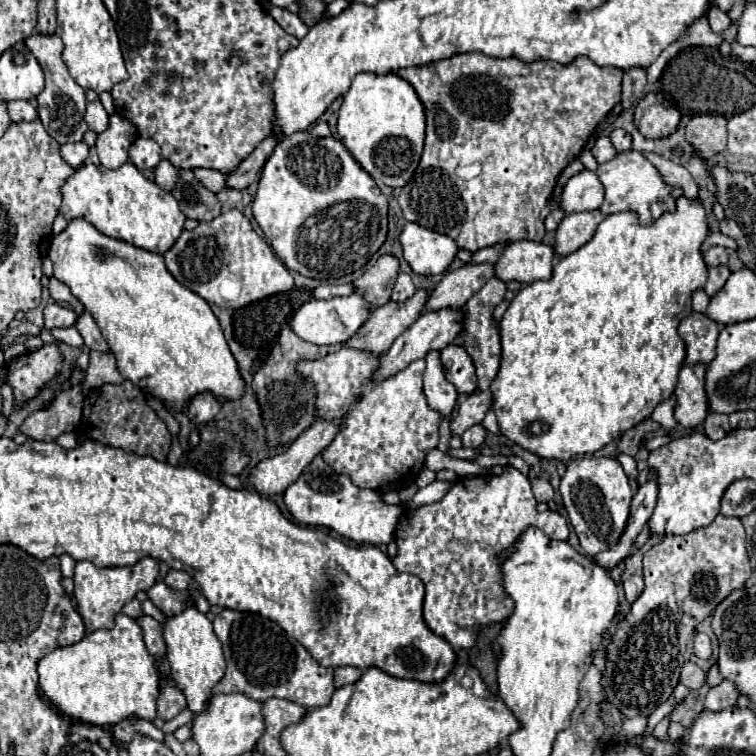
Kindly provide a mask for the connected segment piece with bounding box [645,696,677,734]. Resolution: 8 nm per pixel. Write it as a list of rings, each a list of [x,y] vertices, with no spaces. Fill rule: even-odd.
[[[671,696],[667,702],[663,702],[663,704],[661,704],[661,706],[659,706],[651,716],[649,716],[649,726],[647,726],[645,734],[651,734],[651,730],[655,728],[655,724],[657,724],[657,722],[661,722],[665,716],[669,716],[669,714],[671,714],[671,710],[675,708],[675,704],[677,704],[677,702],[675,702],[675,696]]]

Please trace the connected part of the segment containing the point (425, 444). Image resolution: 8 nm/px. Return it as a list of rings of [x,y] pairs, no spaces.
[[[343,346],[341,350],[327,354],[323,358],[317,358],[317,360],[301,360],[301,362],[297,362],[295,370],[303,380],[313,382],[315,418],[343,420],[339,434],[333,438],[333,442],[321,452],[321,455],[315,457],[310,465],[311,470],[324,470],[329,464],[337,474],[347,474],[355,486],[385,492],[389,488],[403,488],[403,484],[413,482],[415,476],[421,472],[427,452],[433,450],[439,442],[441,414],[437,410],[433,410],[425,400],[423,360],[413,360],[409,366],[405,366],[397,374],[393,374],[385,380],[379,380],[379,382],[372,378],[373,371],[378,366],[379,356],[375,356],[367,350]]]

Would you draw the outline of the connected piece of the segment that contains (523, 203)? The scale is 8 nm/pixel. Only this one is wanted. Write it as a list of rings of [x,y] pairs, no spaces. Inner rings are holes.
[[[457,52],[451,58],[441,58],[425,66],[399,68],[395,74],[415,88],[427,118],[421,162],[397,198],[403,218],[451,236],[461,250],[469,252],[505,240],[543,240],[545,226],[539,212],[551,198],[563,168],[581,154],[595,126],[621,102],[623,80],[621,68],[597,66],[585,56],[577,56],[569,64],[559,64],[555,60],[501,60],[481,52]],[[459,168],[477,170],[477,174],[461,178],[457,174]]]

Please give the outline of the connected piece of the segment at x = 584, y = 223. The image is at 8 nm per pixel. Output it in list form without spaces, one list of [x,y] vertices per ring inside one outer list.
[[[601,210],[567,214],[557,228],[557,242],[555,242],[557,254],[567,256],[577,248],[581,248],[585,242],[593,238],[597,226],[603,220],[605,220],[605,214],[601,214]]]

